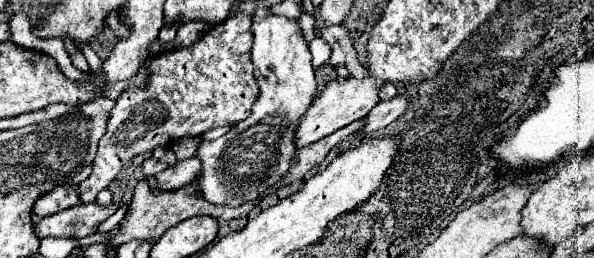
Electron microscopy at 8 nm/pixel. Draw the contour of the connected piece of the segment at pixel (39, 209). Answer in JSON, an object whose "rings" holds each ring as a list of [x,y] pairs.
{"rings":[[[57,186],[57,188],[53,188],[53,192],[39,196],[37,204],[33,204],[33,214],[43,218],[43,216],[57,214],[61,210],[73,208],[77,204],[81,204],[81,198],[73,186]]]}

